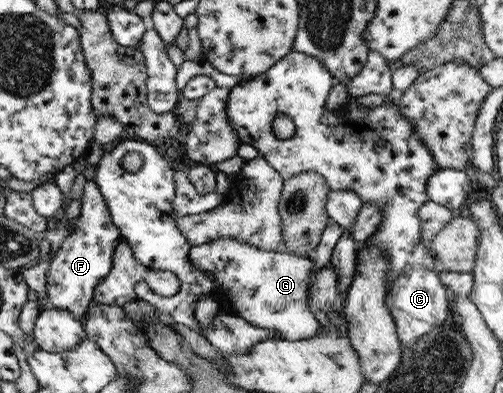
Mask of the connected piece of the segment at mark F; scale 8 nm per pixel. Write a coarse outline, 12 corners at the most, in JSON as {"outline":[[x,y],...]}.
{"outline":[[94,179],[46,272],[76,318],[112,269],[120,229]]}

